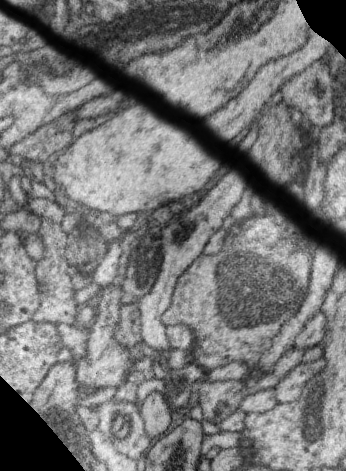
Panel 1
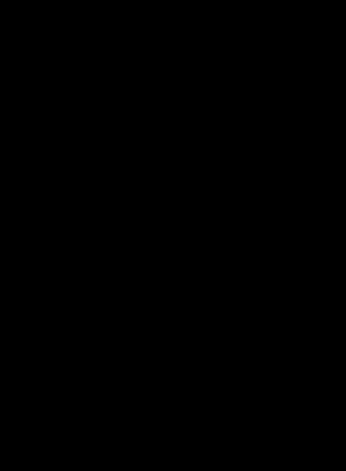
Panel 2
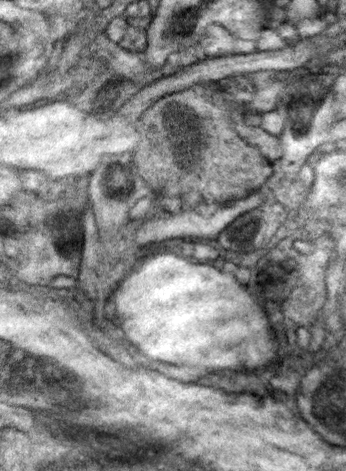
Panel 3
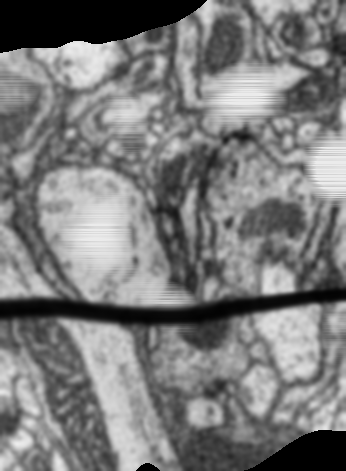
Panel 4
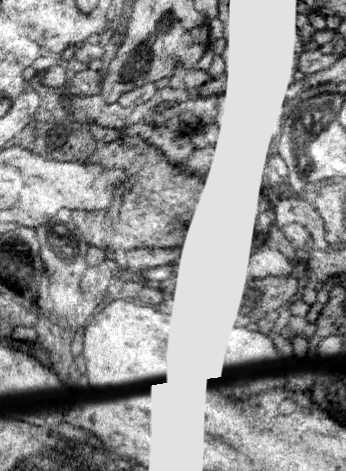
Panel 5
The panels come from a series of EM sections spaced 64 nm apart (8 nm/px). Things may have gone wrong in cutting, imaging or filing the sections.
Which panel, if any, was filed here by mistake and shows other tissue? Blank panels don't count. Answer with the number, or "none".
none

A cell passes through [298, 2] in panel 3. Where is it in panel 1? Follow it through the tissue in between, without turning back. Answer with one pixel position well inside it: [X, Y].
[225, 461]

